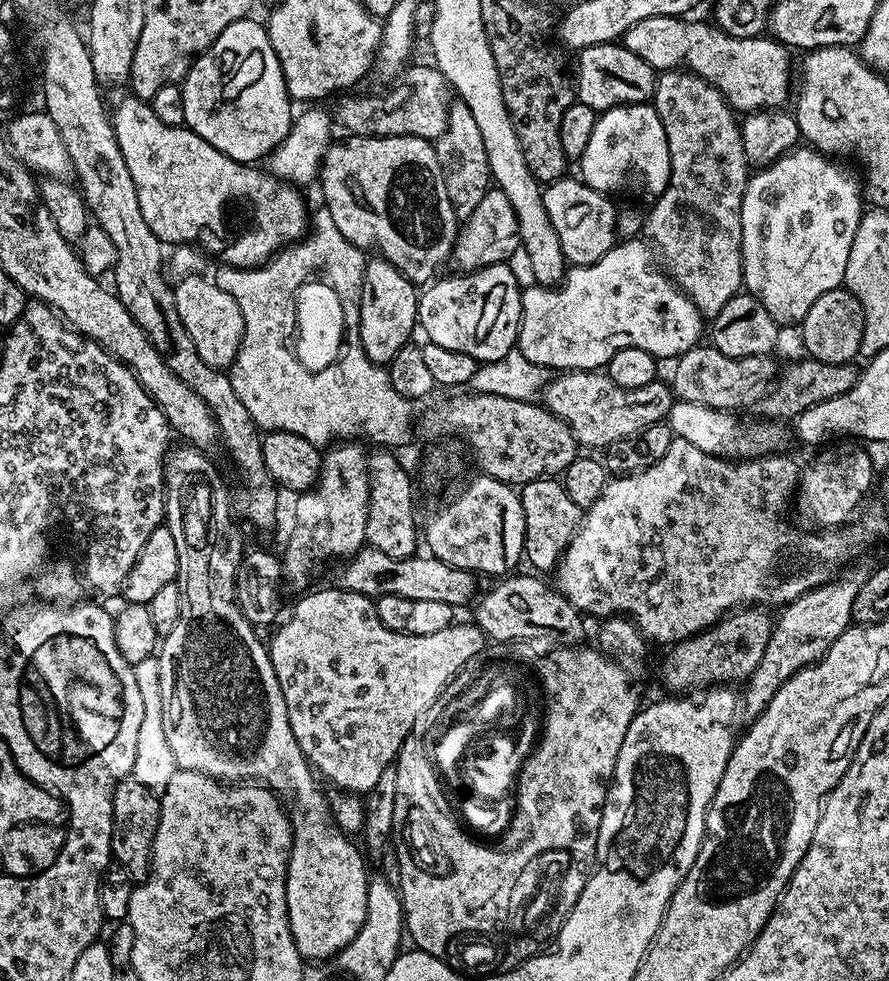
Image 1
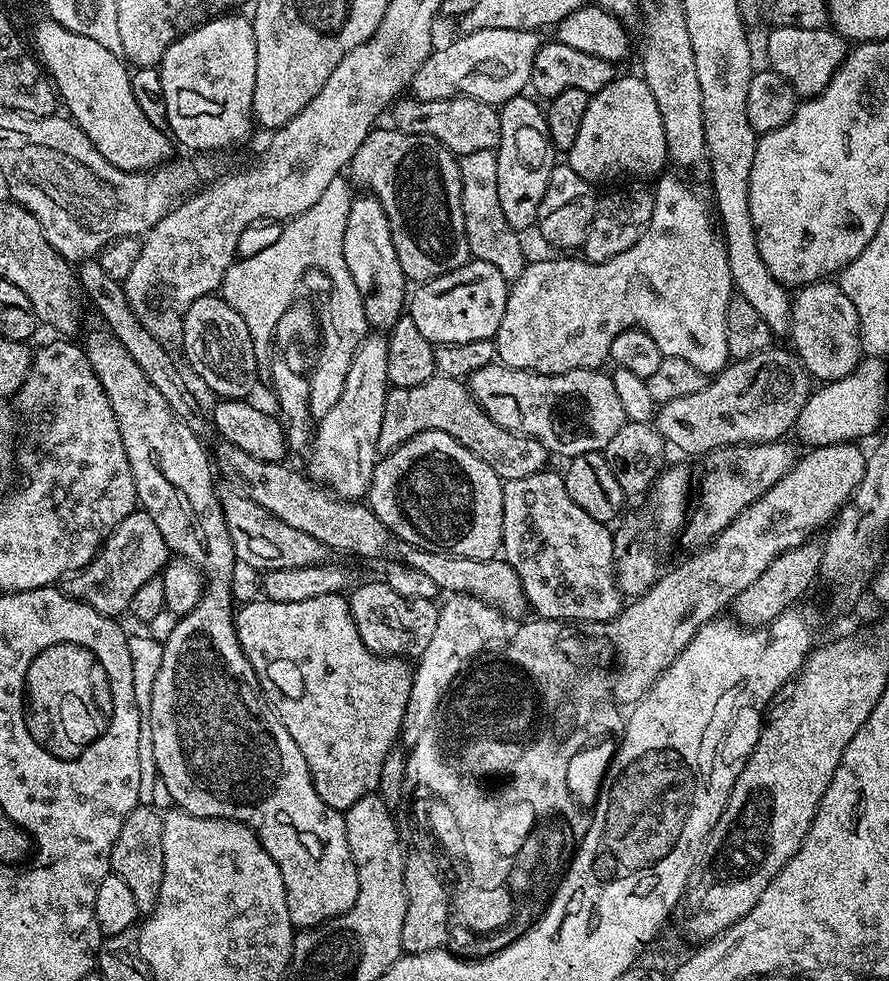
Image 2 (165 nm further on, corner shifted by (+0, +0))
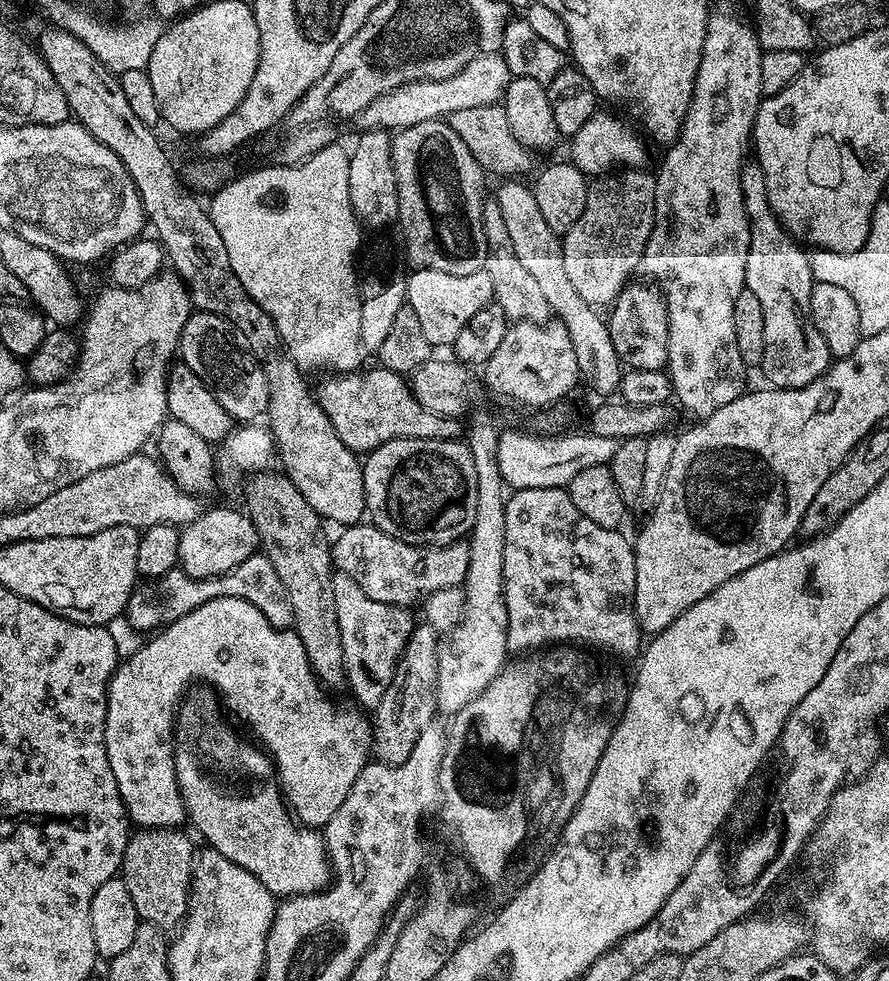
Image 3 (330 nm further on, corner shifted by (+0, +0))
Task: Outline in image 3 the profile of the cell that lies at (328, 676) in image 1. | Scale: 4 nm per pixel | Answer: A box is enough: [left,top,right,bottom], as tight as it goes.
[104,596,372,830]

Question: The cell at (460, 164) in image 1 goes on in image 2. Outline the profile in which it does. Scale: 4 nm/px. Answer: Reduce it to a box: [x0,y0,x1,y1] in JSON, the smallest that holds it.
[459,150,526,282]

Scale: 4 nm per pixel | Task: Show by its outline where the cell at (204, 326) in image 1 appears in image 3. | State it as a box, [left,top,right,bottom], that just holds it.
[178,311,267,422]

